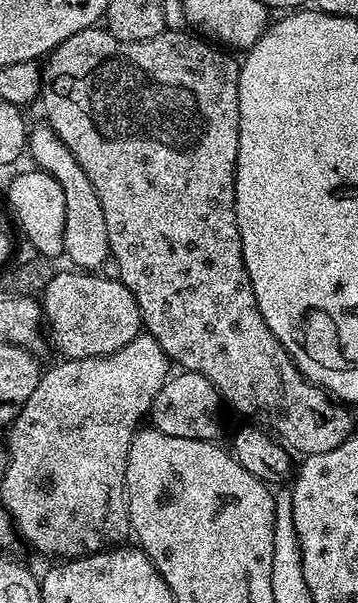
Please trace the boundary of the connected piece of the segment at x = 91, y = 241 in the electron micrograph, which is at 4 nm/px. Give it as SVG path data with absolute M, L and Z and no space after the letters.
M41 124L29 131L28 154L34 157L33 165L47 172L53 171L57 162L66 162L63 170L53 171L54 179L64 186L64 208L66 220L64 228L64 254L70 257L75 267L83 272L94 272L111 257L108 244L108 224L104 224L104 208L100 208L100 196L96 196L96 188L92 180L83 170L78 168L74 154L54 134L49 124Z

